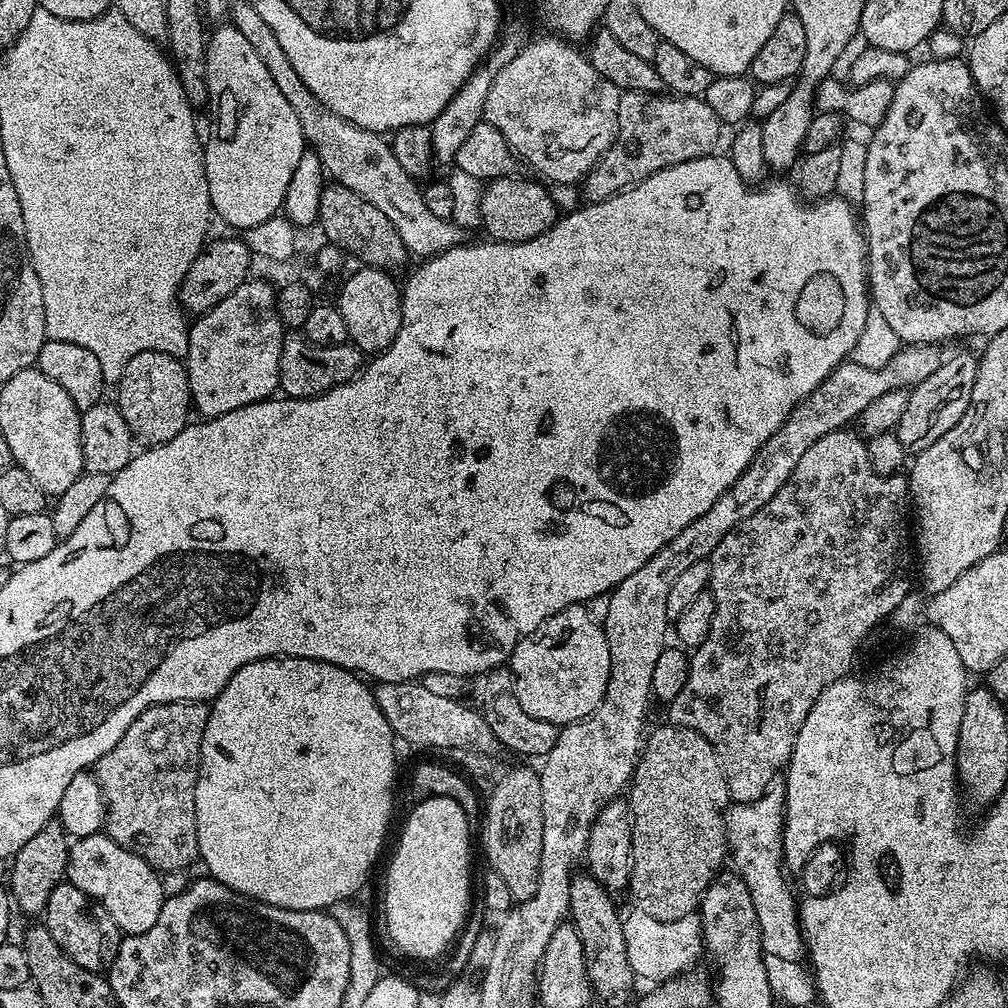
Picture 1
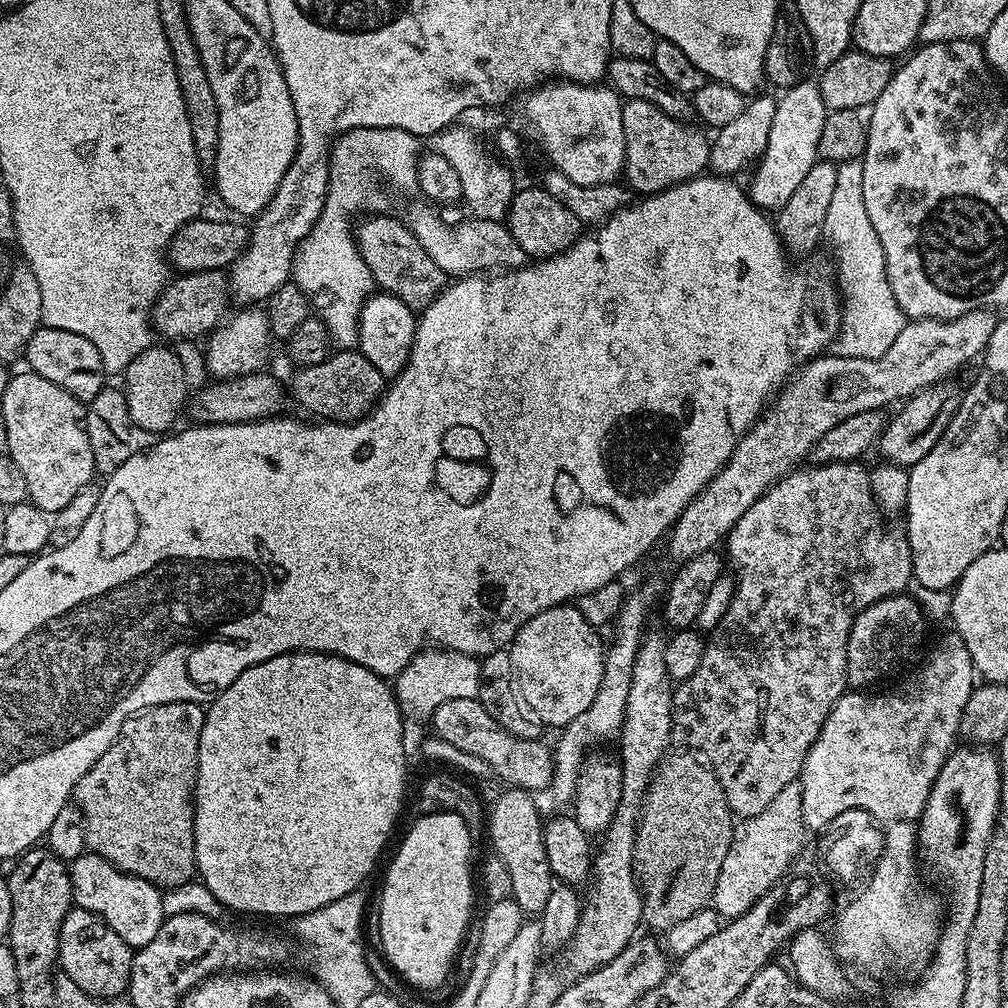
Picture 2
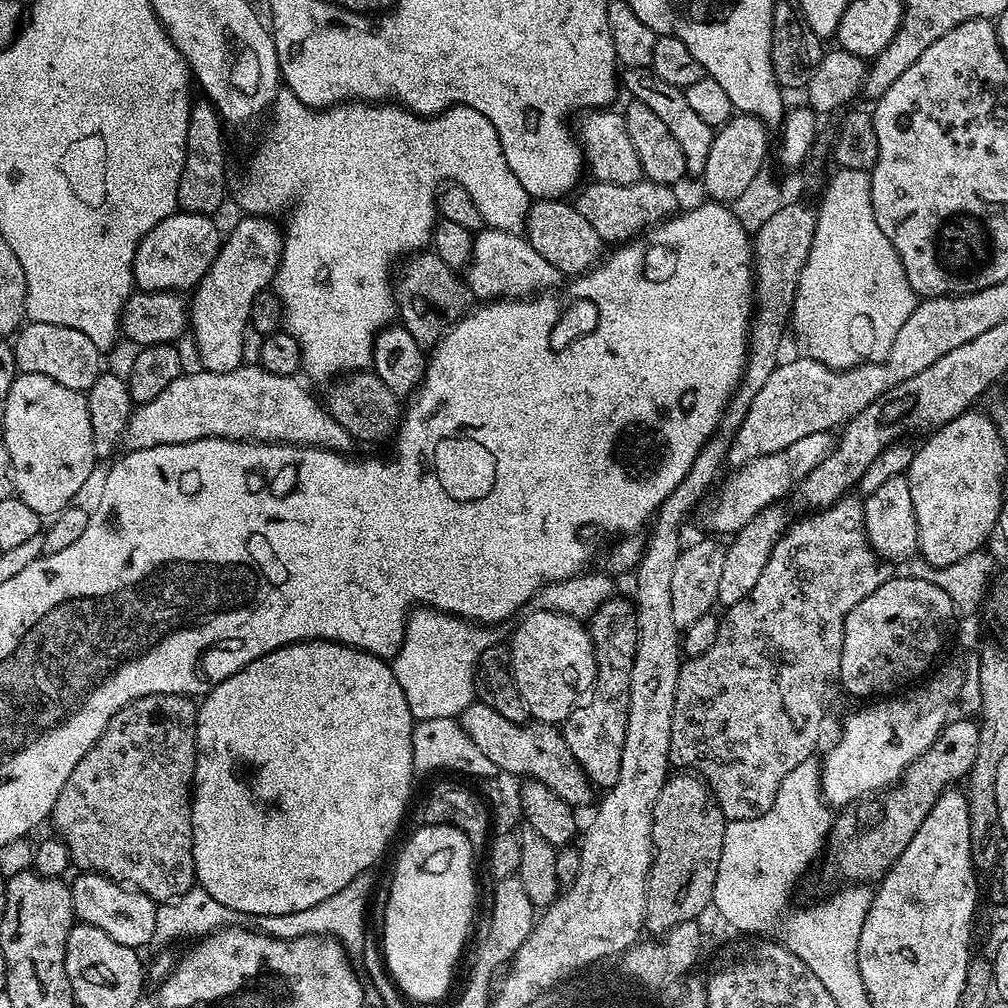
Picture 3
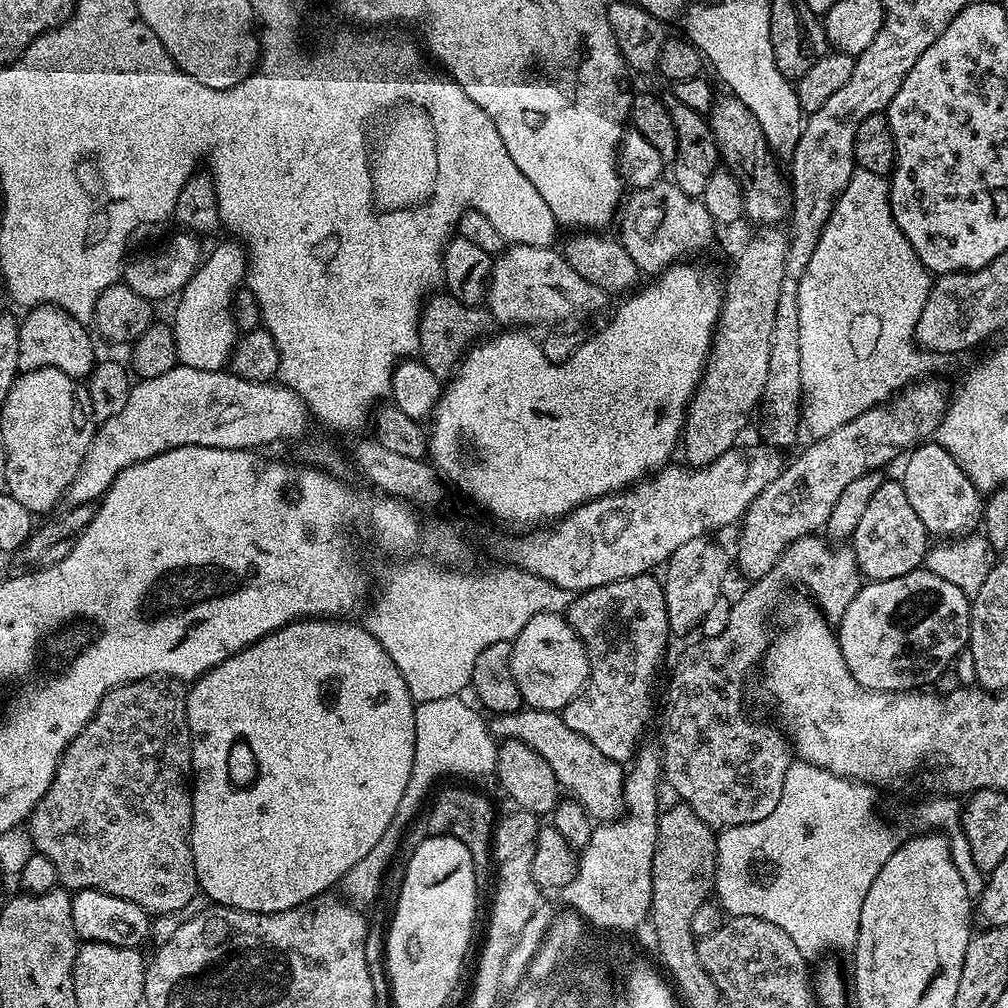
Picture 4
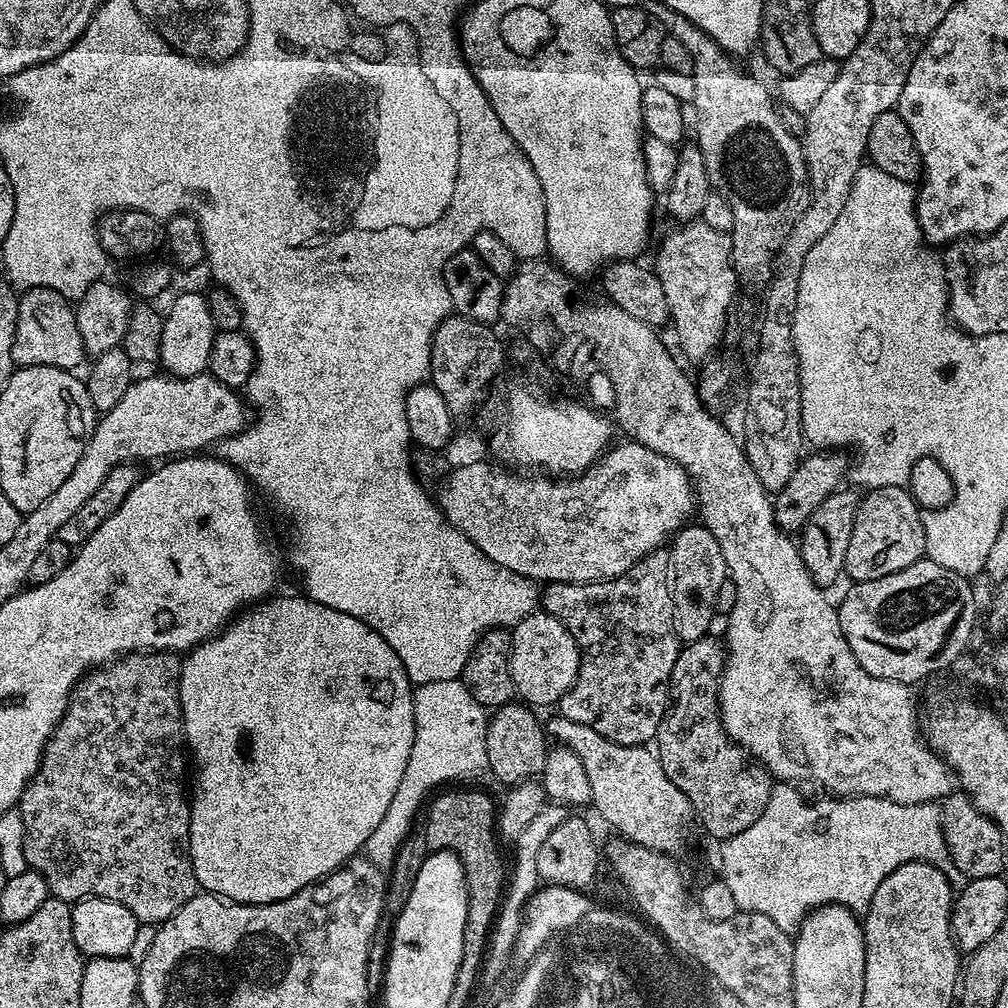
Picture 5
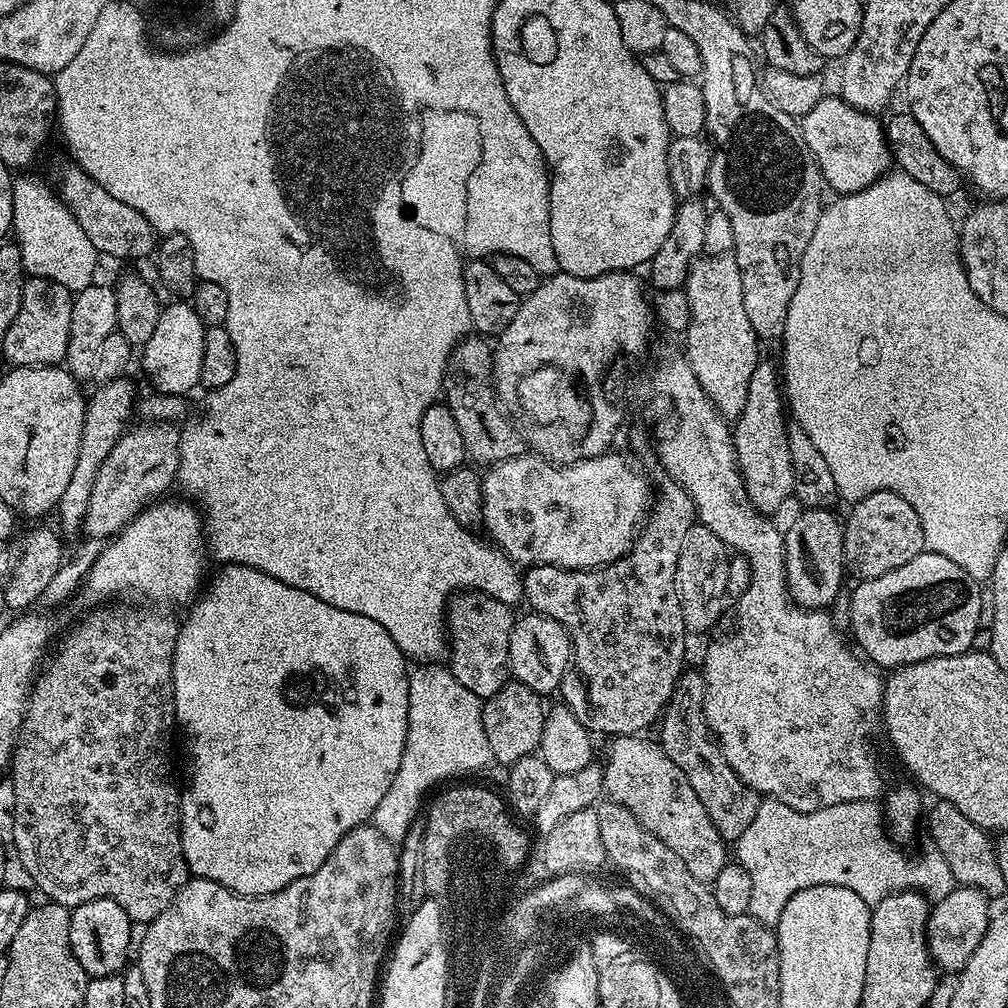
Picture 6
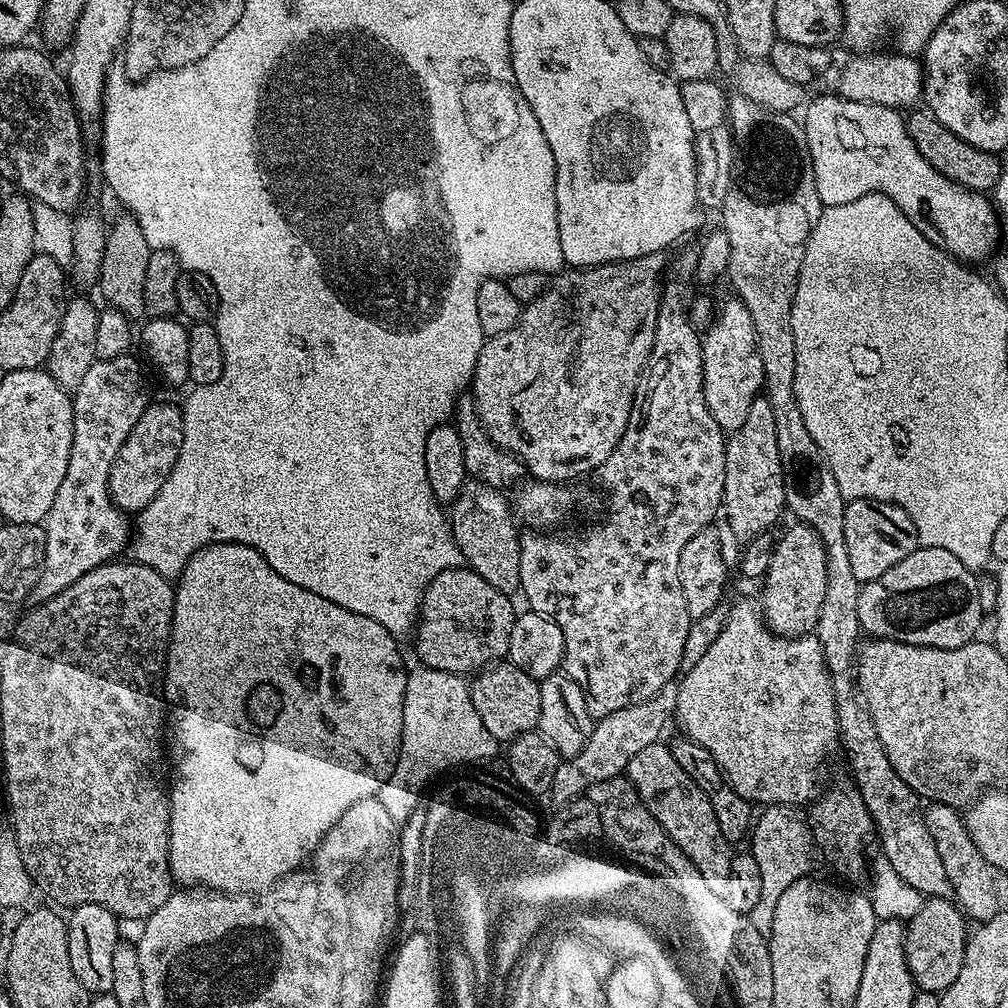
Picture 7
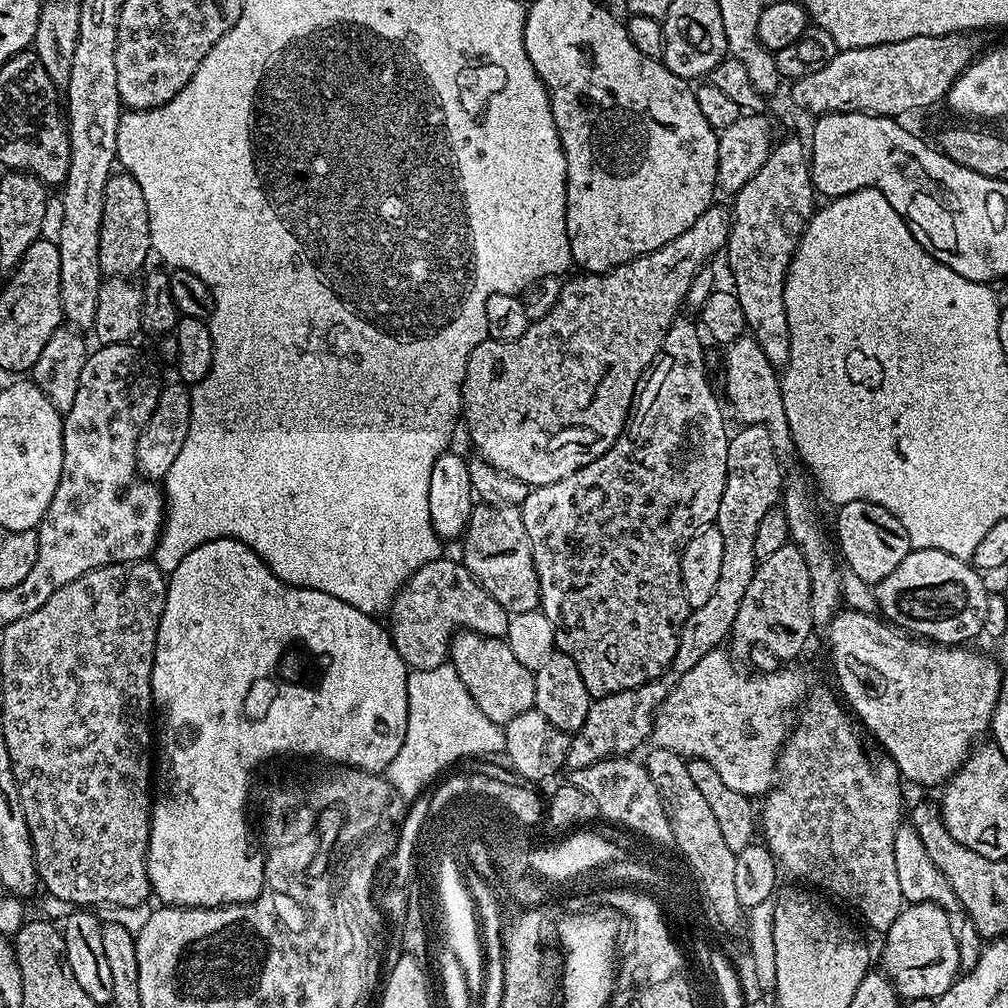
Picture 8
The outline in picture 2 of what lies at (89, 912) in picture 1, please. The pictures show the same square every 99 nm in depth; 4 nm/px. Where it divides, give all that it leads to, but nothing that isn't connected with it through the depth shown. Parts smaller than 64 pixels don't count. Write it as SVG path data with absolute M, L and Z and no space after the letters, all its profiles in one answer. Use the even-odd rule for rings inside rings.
M73 906L65 912L60 920L60 937L58 938L59 971L65 976L74 978L74 982L78 982L78 986L82 986L82 990L86 990L86 994L105 998L123 997L128 991L128 983L130 982L132 954L133 949L129 948L126 942L122 942L122 938L118 938L118 934L114 934L114 930L110 930L106 921L98 918L98 914L94 914L90 910Z

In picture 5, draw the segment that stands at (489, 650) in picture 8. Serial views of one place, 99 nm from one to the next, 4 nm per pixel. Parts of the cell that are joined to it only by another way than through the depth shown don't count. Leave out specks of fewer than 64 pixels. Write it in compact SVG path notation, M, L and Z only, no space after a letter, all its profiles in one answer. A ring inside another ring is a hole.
M523 702L504 704L488 717L486 730L487 771L493 772L504 786L520 784L523 780L539 777L546 766L550 747L549 737L542 727L542 720L535 716L533 709Z

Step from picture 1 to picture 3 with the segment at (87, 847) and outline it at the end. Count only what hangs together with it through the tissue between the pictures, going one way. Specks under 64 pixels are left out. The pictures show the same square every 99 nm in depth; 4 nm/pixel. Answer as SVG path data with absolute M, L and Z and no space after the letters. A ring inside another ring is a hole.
M80 872L77 877L76 881L71 881L70 887L72 915L79 923L98 926L98 930L106 930L114 942L122 942L137 950L150 945L157 901L97 872Z

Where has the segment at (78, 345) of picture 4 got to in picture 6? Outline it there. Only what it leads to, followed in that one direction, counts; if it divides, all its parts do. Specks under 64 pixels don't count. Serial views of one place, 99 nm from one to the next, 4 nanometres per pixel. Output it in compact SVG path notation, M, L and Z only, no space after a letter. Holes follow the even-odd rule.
M28 276L22 290L22 306L18 318L6 330L2 352L9 365L17 368L56 366L67 357L70 342L70 314L73 293L66 286L41 276Z

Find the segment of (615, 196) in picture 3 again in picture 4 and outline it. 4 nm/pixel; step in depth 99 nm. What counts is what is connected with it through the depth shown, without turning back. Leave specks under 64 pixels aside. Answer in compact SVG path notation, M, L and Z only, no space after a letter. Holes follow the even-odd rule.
M657 182L649 188L638 188L631 195L623 201L618 212L618 239L626 254L634 258L641 273L659 274L665 268L691 257L688 256L691 252L700 252L711 246L718 225L700 198L687 196L671 182Z

